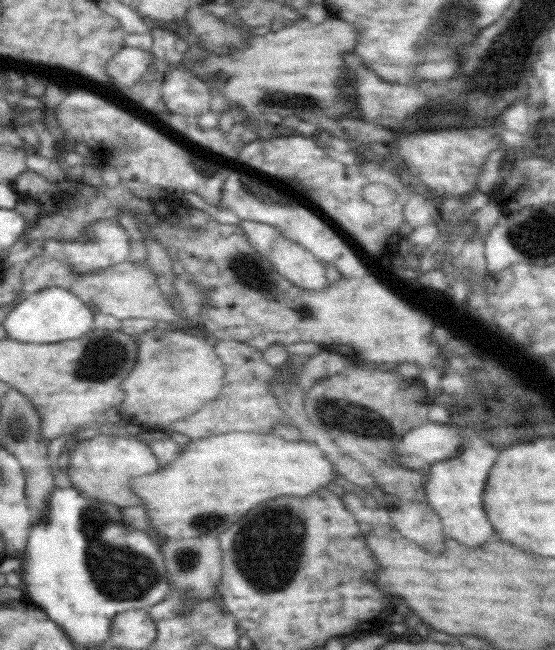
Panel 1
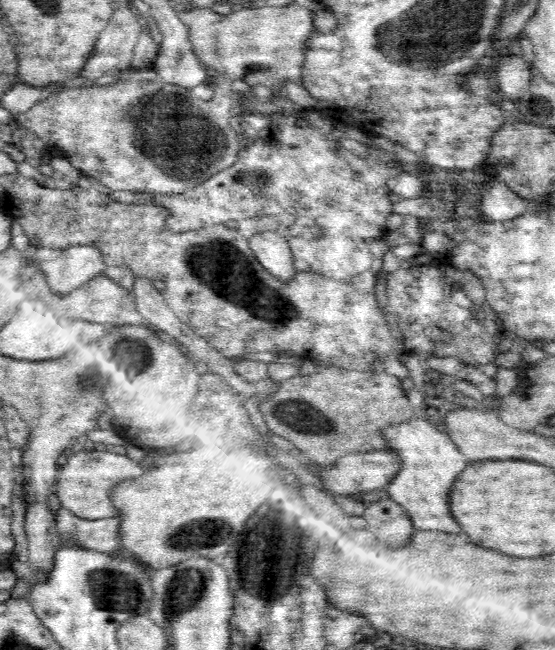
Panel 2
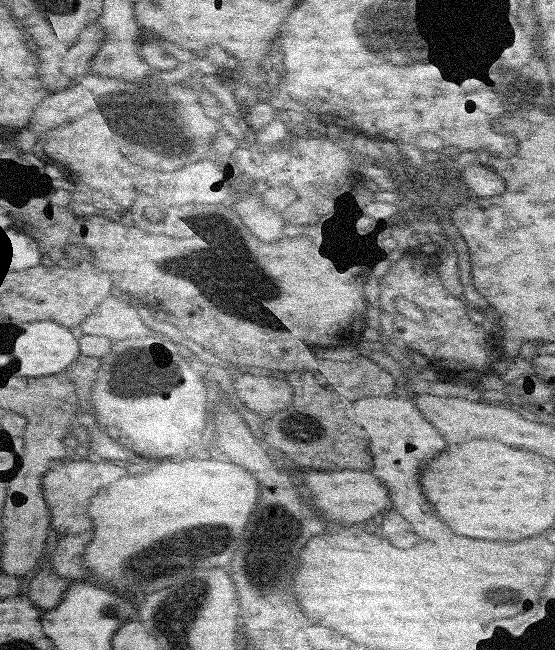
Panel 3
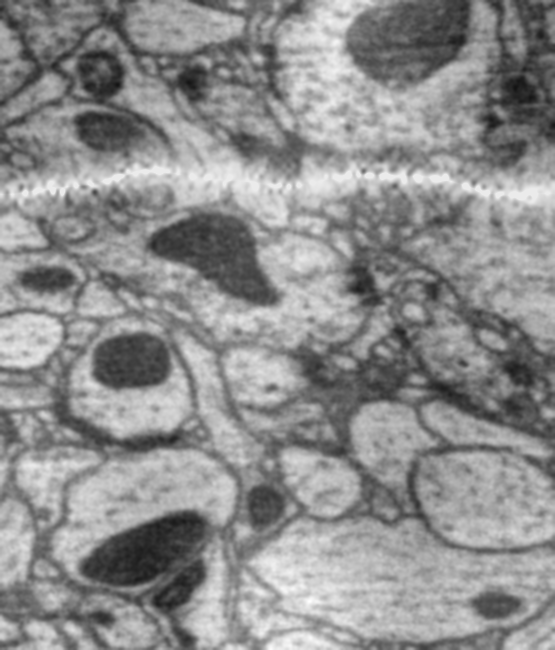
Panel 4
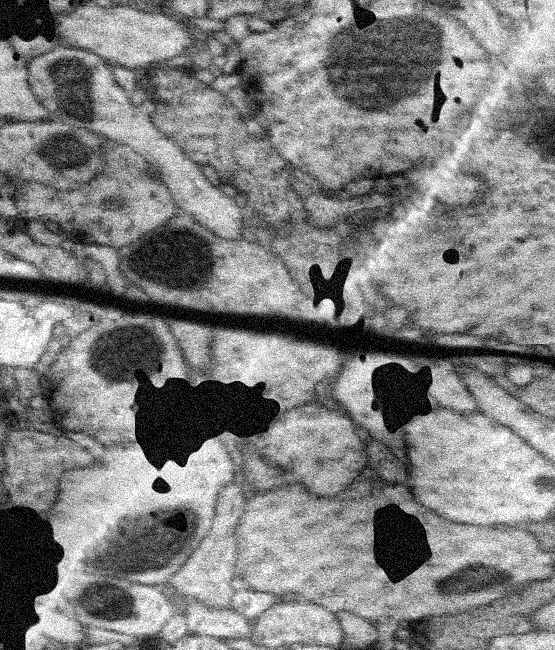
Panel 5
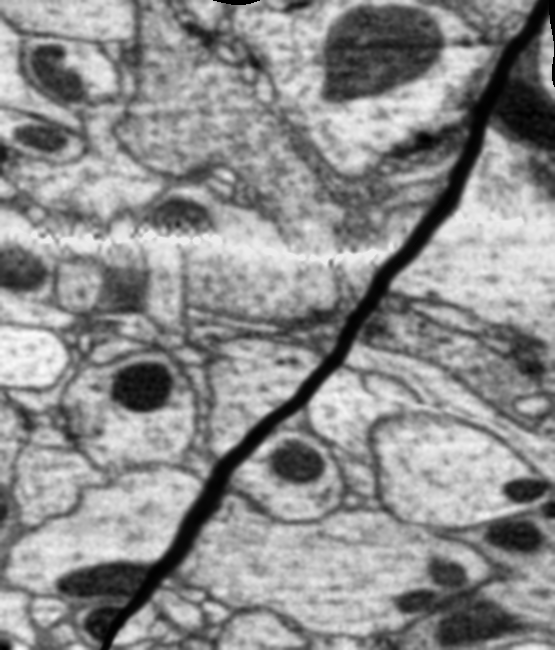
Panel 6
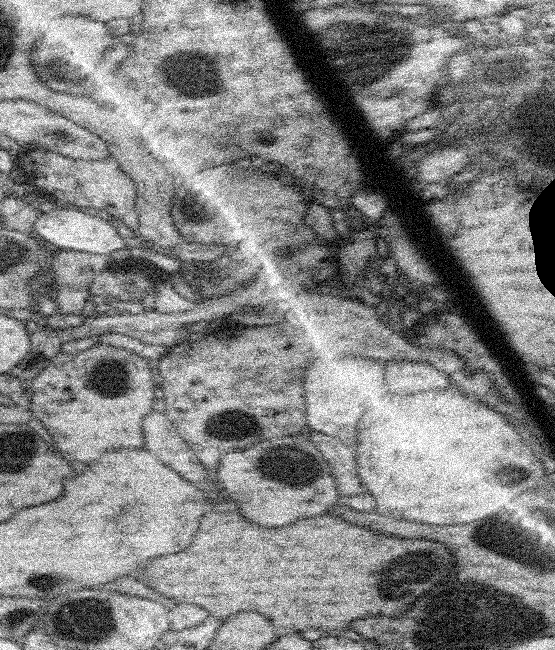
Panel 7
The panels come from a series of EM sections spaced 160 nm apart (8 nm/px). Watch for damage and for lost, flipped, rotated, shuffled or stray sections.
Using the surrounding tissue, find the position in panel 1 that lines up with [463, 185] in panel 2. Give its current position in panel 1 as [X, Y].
[458, 213]

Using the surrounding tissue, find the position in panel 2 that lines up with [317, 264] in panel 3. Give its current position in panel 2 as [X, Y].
[320, 274]

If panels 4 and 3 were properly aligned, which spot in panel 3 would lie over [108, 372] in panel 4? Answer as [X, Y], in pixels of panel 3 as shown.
[112, 387]

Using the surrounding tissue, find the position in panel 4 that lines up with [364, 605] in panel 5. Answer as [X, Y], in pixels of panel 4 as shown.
[350, 629]

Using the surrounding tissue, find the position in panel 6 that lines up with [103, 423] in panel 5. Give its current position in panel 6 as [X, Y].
[132, 446]

